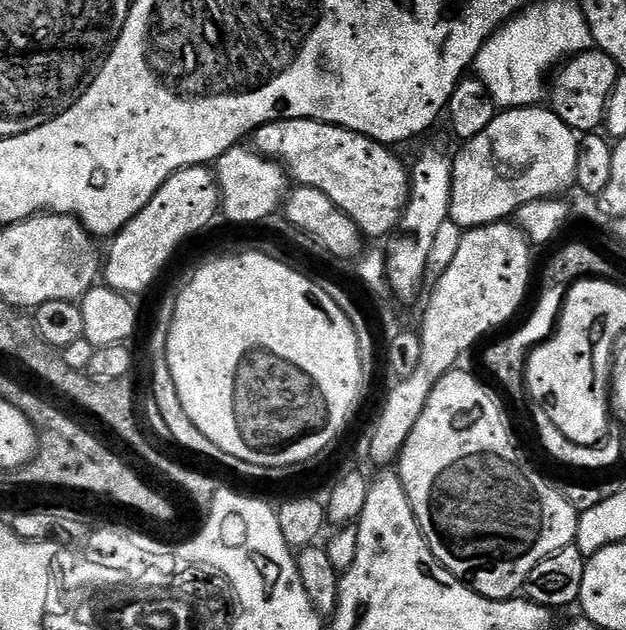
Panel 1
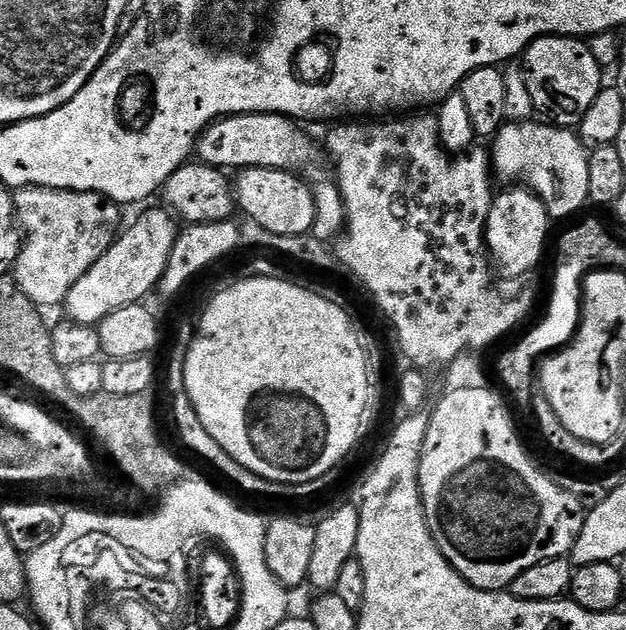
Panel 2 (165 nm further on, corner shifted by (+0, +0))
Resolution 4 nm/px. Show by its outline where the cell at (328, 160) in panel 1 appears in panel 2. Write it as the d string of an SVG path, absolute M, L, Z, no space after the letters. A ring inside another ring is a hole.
M278 112L222 116L200 135L194 152L199 163L208 164L211 168L280 168L284 172L299 173L300 168L308 168L316 160L316 144L300 128L303 127L297 121Z

